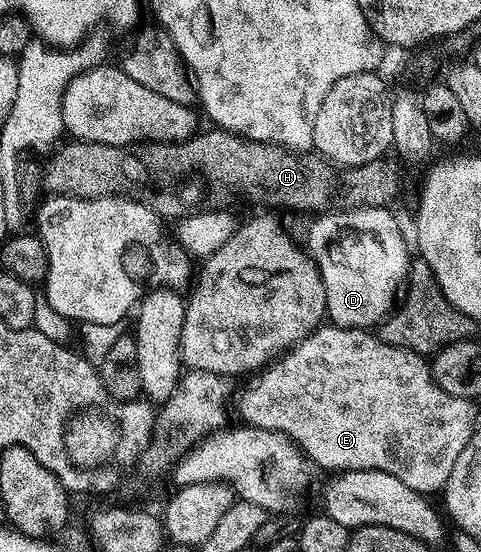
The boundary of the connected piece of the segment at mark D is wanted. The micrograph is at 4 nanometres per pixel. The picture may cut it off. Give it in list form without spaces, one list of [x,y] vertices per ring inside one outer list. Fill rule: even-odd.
[[[376,205],[330,211],[320,214],[310,227],[308,252],[321,274],[325,312],[332,324],[369,331],[380,326],[394,308],[399,290],[409,276],[409,261],[405,257],[405,241],[389,211]]]

